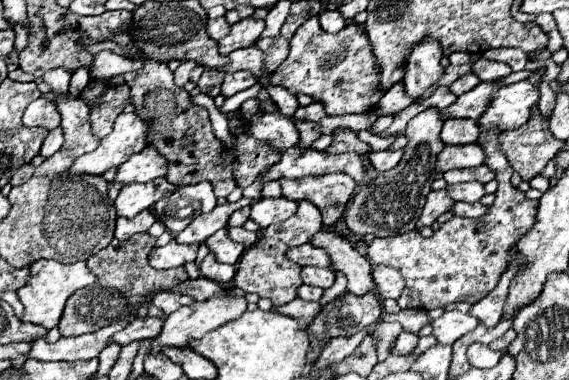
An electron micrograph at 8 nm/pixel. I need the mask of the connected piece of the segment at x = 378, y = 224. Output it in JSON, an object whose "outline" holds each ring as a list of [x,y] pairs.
{"outline":[[[427,107],[407,123],[405,137],[409,143],[403,147],[403,159],[395,169],[379,173],[371,185],[365,185],[357,191],[345,213],[345,225],[349,231],[357,235],[371,233],[375,237],[393,237],[415,229],[419,213],[425,205],[425,197],[431,191],[431,183],[437,175],[435,161],[437,153],[443,149],[443,143],[439,141],[441,125],[443,121],[439,119],[437,107]]]}

